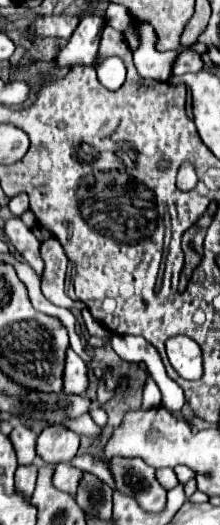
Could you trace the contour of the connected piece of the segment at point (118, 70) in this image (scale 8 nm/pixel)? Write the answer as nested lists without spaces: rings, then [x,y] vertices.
[[[109,57],[105,61],[99,63],[99,69],[97,69],[97,77],[101,81],[101,85],[105,89],[119,89],[125,81],[125,65],[121,63],[121,59],[117,57]]]

